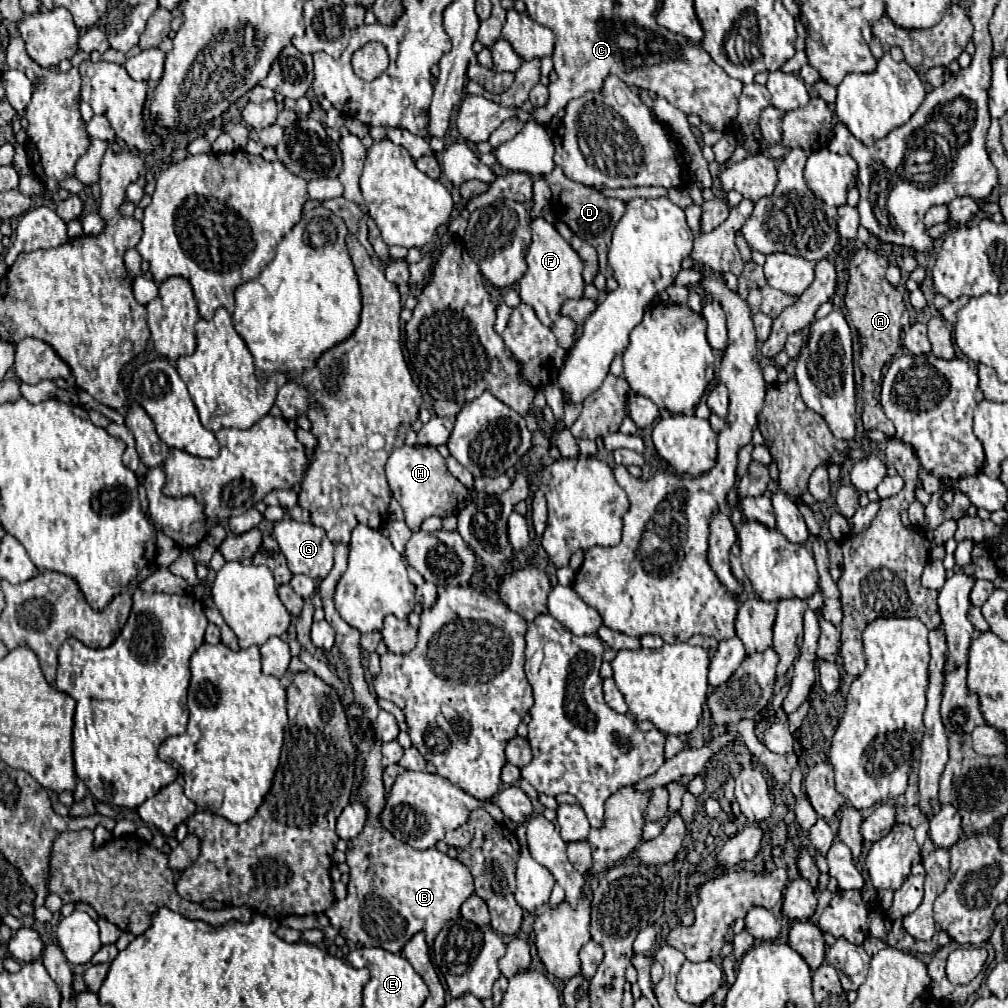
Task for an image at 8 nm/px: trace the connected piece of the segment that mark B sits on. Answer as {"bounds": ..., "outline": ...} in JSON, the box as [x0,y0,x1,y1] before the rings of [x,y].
{"bounds":[325,822,473,954],"outline":[[[367,822],[367,826],[363,828],[363,832],[359,836],[355,836],[351,840],[351,848],[347,850],[347,864],[351,868],[349,872],[349,884],[347,884],[347,896],[343,900],[335,900],[333,906],[325,912],[331,926],[345,938],[345,940],[351,940],[351,942],[357,942],[357,944],[363,944],[363,946],[377,946],[377,948],[383,948],[383,950],[389,950],[393,954],[401,954],[401,950],[405,948],[405,944],[417,934],[417,932],[425,932],[427,936],[427,944],[431,946],[435,936],[439,934],[439,930],[443,928],[443,924],[447,924],[451,918],[455,918],[459,914],[459,908],[461,904],[473,894],[473,880],[471,880],[471,872],[459,862],[459,860],[453,860],[449,858],[447,854],[441,854],[437,848],[429,848],[429,850],[413,850],[409,844],[403,844],[399,840],[395,840],[381,824],[377,822]]]}

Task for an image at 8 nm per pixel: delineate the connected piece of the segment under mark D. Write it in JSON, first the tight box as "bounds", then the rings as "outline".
{"bounds":[545,166,625,278],"outline":[[[557,166],[551,174],[545,176],[547,182],[549,182],[549,188],[553,192],[553,198],[551,198],[551,208],[555,212],[555,216],[561,220],[563,216],[563,222],[581,238],[581,240],[587,240],[599,254],[599,272],[609,278],[613,272],[607,264],[607,248],[611,244],[611,234],[617,226],[617,222],[623,218],[623,212],[625,212],[625,202],[623,200],[617,200],[617,198],[607,198],[603,196],[601,192],[597,192],[595,188],[587,188],[585,184],[579,184],[571,178],[567,178],[563,174],[563,170]]]}

